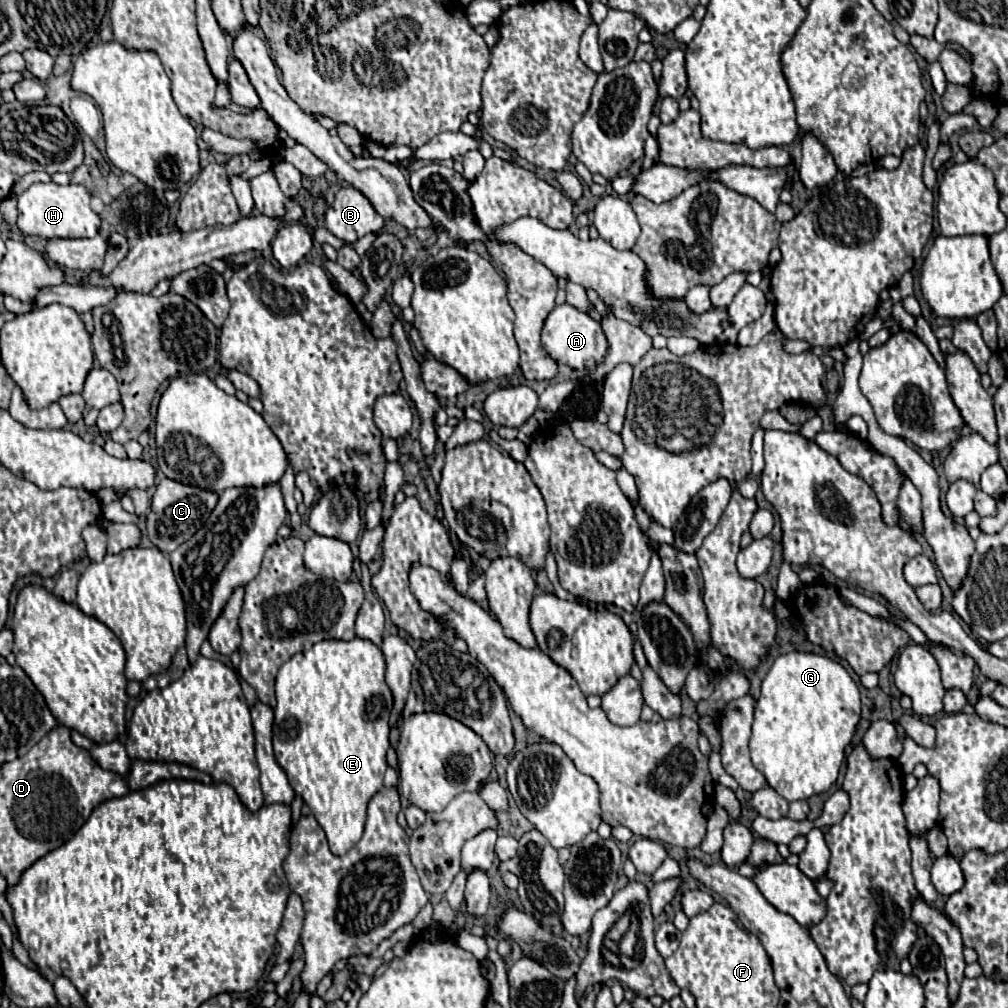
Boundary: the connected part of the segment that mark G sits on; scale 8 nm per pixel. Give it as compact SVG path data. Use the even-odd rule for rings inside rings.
M803 651L781 655L773 661L767 677L761 683L761 697L757 699L753 735L749 741L751 761L763 773L767 785L773 787L787 801L809 799L811 795L825 793L837 781L845 747L855 735L859 717L859 689L837 661Z

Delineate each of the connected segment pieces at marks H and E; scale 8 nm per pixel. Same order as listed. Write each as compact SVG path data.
M33 183L19 197L19 219L17 227L25 235L37 235L43 239L77 239L95 237L99 233L101 219L91 209L91 197L85 187L79 185L57 185L57 183Z
M357 637L353 641L335 641L335 639L321 641L315 647L311 647L309 651L293 655L287 663L283 663L279 667L277 681L275 681L275 693L277 693L277 705L273 709L275 711L275 723L273 723L275 759L283 767L283 771L287 773L293 791L303 797L303 801L307 803L307 807L315 815L317 823L323 827L331 853L333 855L343 855L351 847L355 847L355 843L361 839L363 827L365 827L365 819L367 819L367 803L377 791L383 789L383 775L385 775L385 769L387 769L385 753L389 749L389 715L391 715L391 707L393 707L393 695L391 695L391 689L385 683L385 659L383 659L383 653L371 641L357 639Z

